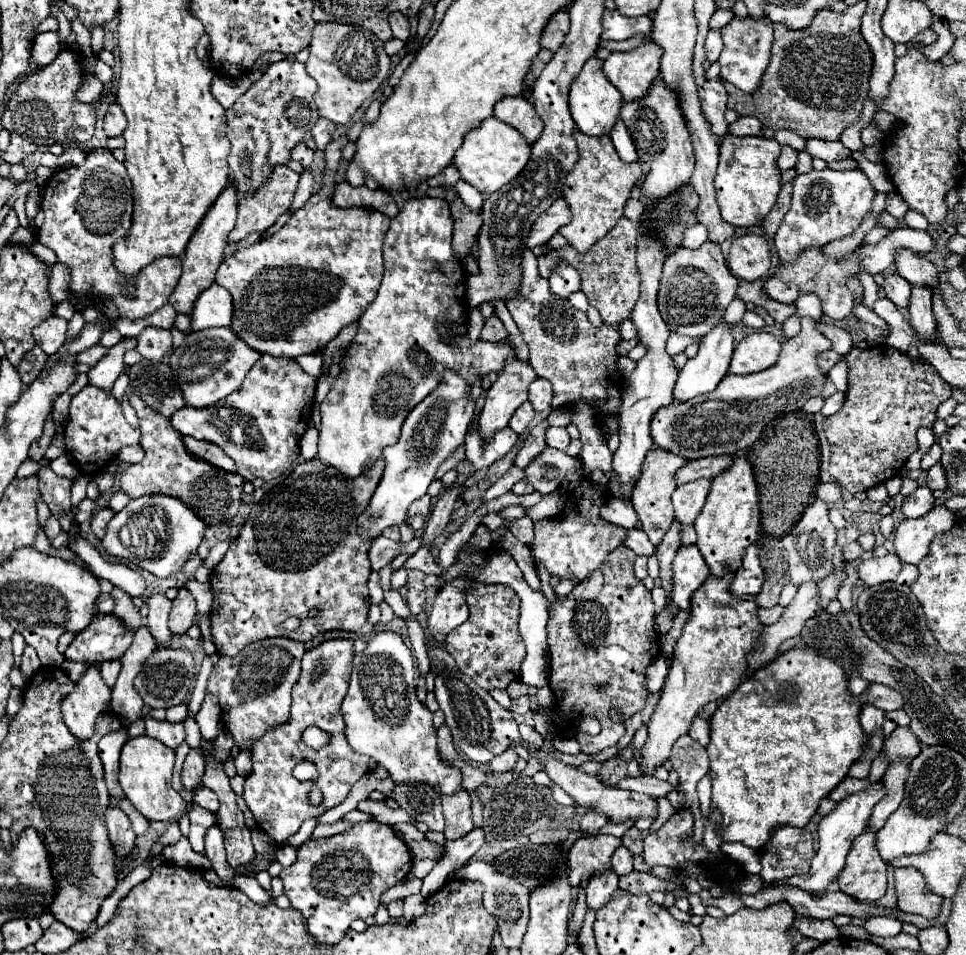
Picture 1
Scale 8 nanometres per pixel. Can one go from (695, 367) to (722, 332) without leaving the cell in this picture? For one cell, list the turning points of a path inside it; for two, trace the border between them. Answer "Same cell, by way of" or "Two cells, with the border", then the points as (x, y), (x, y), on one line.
Same cell, by way of (710, 348)

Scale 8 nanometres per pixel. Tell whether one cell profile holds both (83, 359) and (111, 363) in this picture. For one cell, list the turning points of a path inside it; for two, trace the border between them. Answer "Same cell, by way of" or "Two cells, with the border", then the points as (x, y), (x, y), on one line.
Two cells, with the border (87, 373), (88, 370), (90, 370), (90, 368), (93, 368), (104, 356), (106, 356), (106, 354), (108, 353), (108, 349)

